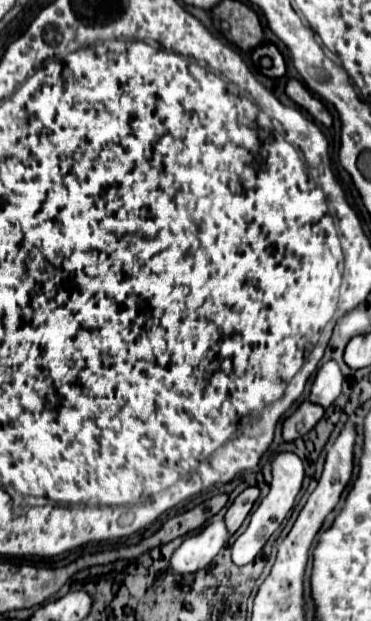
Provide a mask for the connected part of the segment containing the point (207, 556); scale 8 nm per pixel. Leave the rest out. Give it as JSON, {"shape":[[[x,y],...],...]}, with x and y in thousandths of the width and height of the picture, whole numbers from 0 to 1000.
{"shape":[[[601,837],[569,841],[553,850],[542,850],[531,860],[493,870],[493,876],[472,886],[461,895],[461,915],[477,924],[499,921],[531,921],[542,915],[558,915],[569,902],[590,892],[590,886],[612,876],[617,857]]]}

